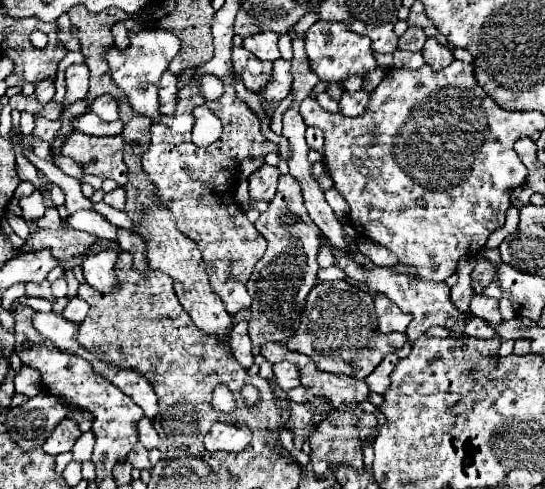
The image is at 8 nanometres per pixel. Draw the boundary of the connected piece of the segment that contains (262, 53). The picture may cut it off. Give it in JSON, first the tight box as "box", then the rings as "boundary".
{"box":[242,31,280,61],"boundary":[[[272,31],[250,35],[244,39],[242,45],[262,61],[276,61],[280,57],[278,33],[272,33]]]}

